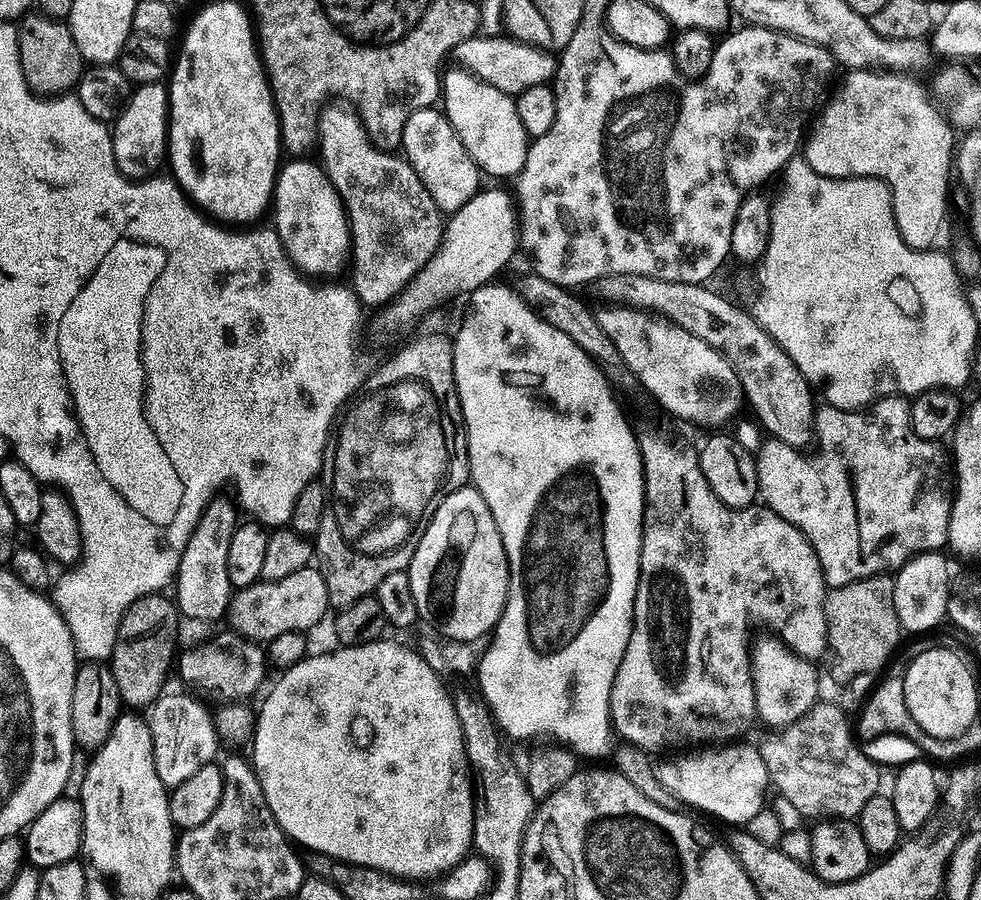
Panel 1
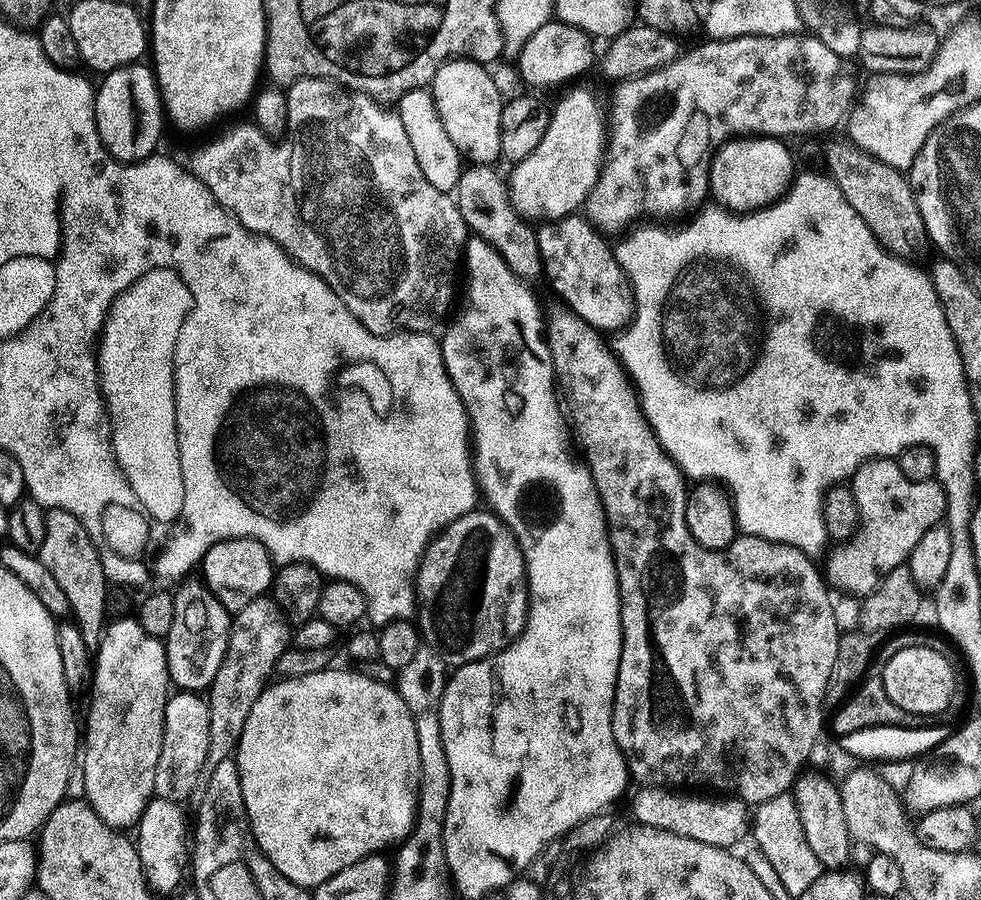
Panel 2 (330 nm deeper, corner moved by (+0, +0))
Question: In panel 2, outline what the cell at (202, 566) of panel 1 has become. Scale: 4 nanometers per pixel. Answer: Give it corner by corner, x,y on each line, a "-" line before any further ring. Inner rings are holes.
185,579
175,589
174,622
166,638
168,678
180,690
204,690
212,683
226,654
230,627
230,614
222,602
214,598
207,584
192,579

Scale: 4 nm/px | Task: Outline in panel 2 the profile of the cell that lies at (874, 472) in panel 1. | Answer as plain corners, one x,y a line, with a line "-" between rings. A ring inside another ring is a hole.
892,458
865,460
850,484
856,493
860,526
851,540
833,547
836,549
828,560
826,580
833,589
841,588
863,598
880,585
890,570
907,565
908,555
918,546
918,538
945,519
946,497
935,479
910,482

